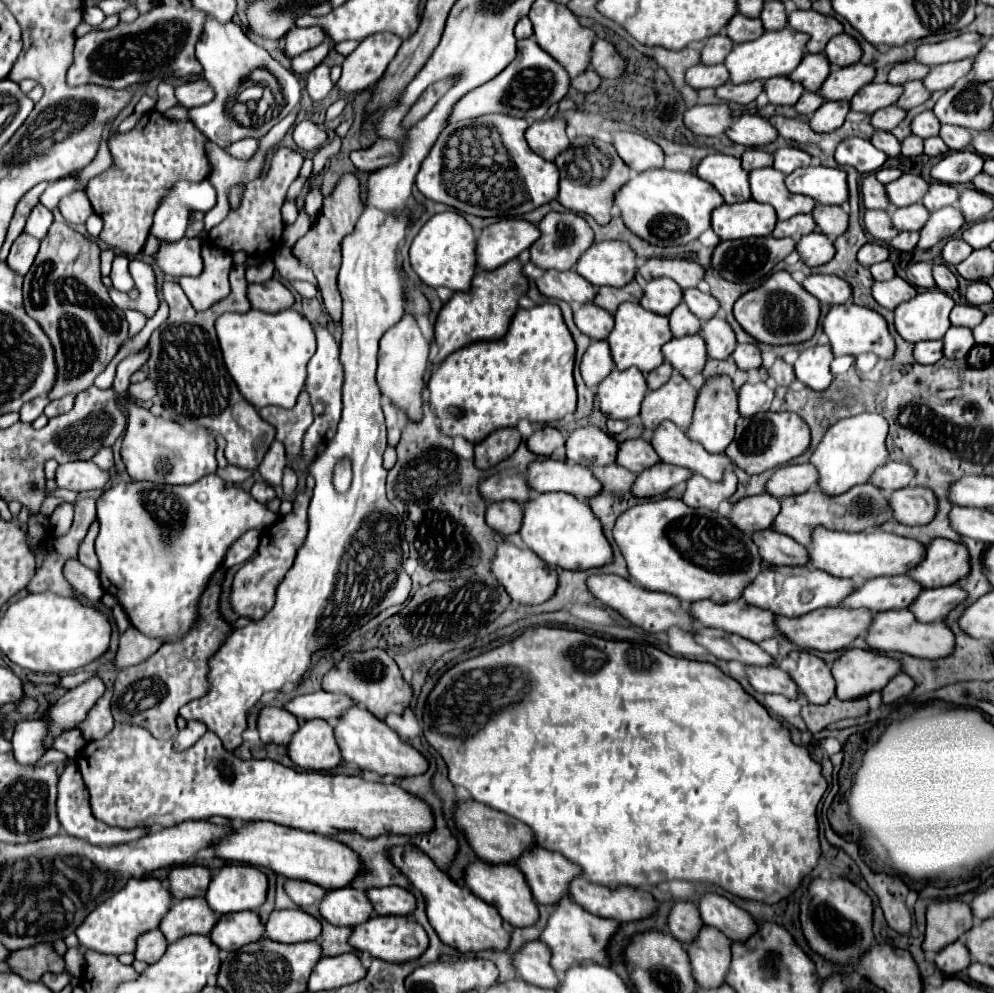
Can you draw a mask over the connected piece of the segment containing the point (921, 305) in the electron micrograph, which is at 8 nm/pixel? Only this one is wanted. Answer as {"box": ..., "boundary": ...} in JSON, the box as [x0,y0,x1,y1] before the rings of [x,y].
{"box":[894,288,954,344],"boundary":[[[938,288],[924,290],[894,310],[896,332],[912,344],[920,340],[938,340],[950,328],[948,314],[952,306],[954,300],[946,292]]]}

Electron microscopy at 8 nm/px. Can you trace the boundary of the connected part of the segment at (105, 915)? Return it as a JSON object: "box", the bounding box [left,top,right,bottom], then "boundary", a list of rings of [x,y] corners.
{"box":[76,878,172,956],"boundary":[[[130,878],[122,890],[114,892],[114,896],[110,896],[94,912],[86,916],[86,920],[76,930],[76,936],[82,946],[102,954],[120,956],[126,952],[134,952],[136,938],[148,930],[158,928],[170,904],[172,904],[170,892],[156,878],[140,878],[140,880]]]}

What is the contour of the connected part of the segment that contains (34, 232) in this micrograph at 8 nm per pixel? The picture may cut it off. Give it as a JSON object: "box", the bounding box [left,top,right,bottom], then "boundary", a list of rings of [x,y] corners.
{"box":[24,204,52,240],"boundary":[[[38,204],[38,206],[32,210],[32,214],[28,216],[24,232],[30,234],[30,236],[34,236],[34,238],[38,238],[38,240],[42,240],[42,238],[46,236],[46,232],[48,232],[50,224],[52,224],[52,212],[50,212],[46,206]]]}

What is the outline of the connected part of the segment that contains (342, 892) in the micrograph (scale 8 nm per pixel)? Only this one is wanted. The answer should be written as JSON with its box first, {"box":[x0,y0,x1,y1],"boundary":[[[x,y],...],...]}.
{"box":[316,886,372,926],"boundary":[[[350,886],[344,888],[328,888],[324,898],[316,902],[322,918],[326,918],[334,926],[356,926],[372,916],[370,900],[366,892],[354,890]]]}

